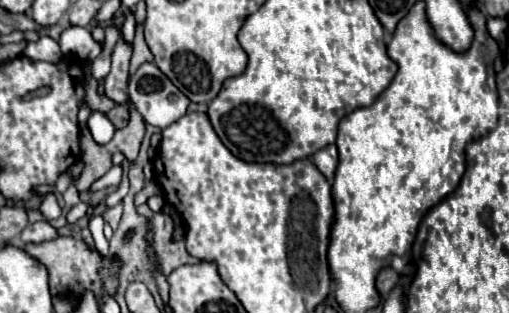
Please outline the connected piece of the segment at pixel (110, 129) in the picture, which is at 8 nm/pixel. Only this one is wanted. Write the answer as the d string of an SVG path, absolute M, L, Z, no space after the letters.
M91 111L91 117L89 117L89 131L93 135L93 139L97 141L97 145L105 145L113 139L113 133L115 133L115 127L113 123L107 119L105 113L99 113L99 111Z

